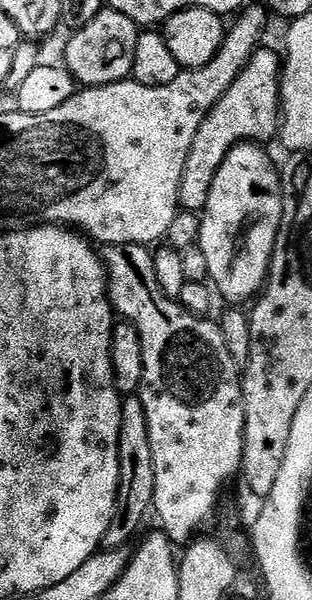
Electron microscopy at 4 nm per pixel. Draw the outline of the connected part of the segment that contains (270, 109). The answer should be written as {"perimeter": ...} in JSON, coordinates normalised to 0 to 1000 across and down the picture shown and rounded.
{"perimeter":[[[853,77],[821,80],[788,110],[760,123],[747,143],[721,150],[721,157],[689,172],[657,203],[644,203],[631,230],[619,230],[619,243],[606,250],[606,263],[593,263],[593,283],[580,290],[577,348],[647,355],[651,345],[663,342],[663,318],[676,315],[683,297],[734,250],[756,240],[885,232],[901,212],[897,132],[897,88],[865,87]]]}

